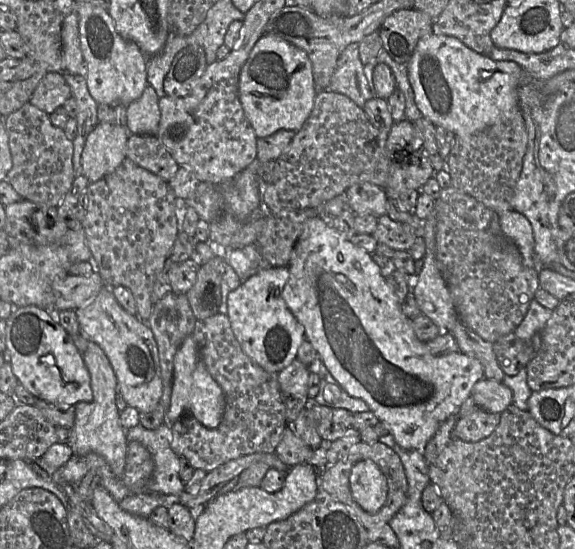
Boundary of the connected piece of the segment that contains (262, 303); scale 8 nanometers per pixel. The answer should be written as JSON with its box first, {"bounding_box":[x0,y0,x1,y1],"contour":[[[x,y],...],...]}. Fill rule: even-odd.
{"bounding_box":[227,267,305,373],"contour":[[[288,267],[263,269],[243,281],[227,299],[231,329],[242,350],[255,364],[272,373],[279,373],[297,357],[305,339],[304,327],[283,298],[288,278]]]}

